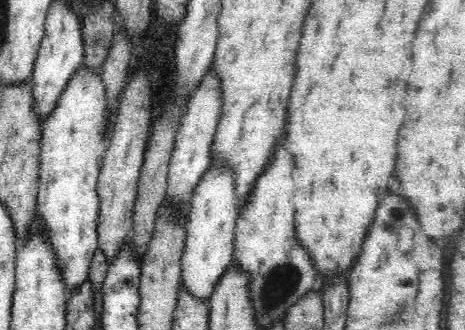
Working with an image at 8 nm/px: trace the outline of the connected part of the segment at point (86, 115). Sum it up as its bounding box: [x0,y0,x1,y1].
[36,64,108,294]

